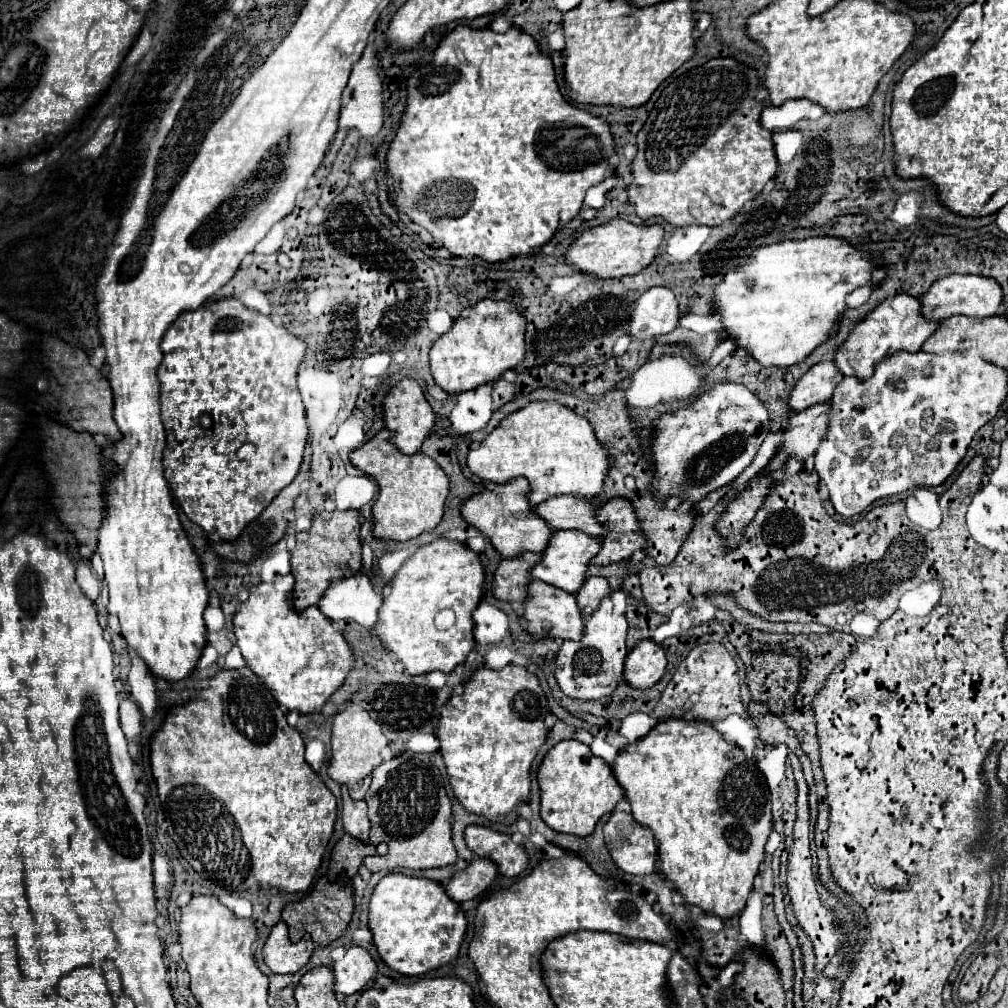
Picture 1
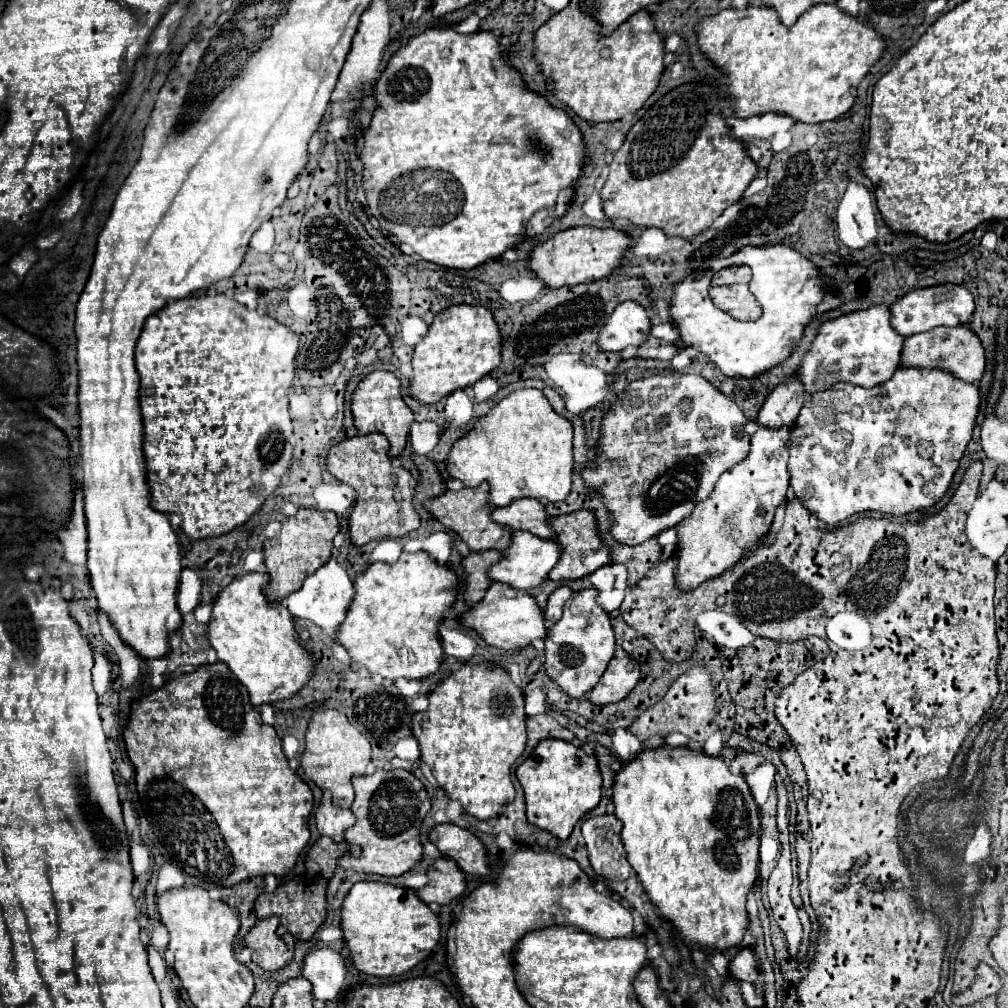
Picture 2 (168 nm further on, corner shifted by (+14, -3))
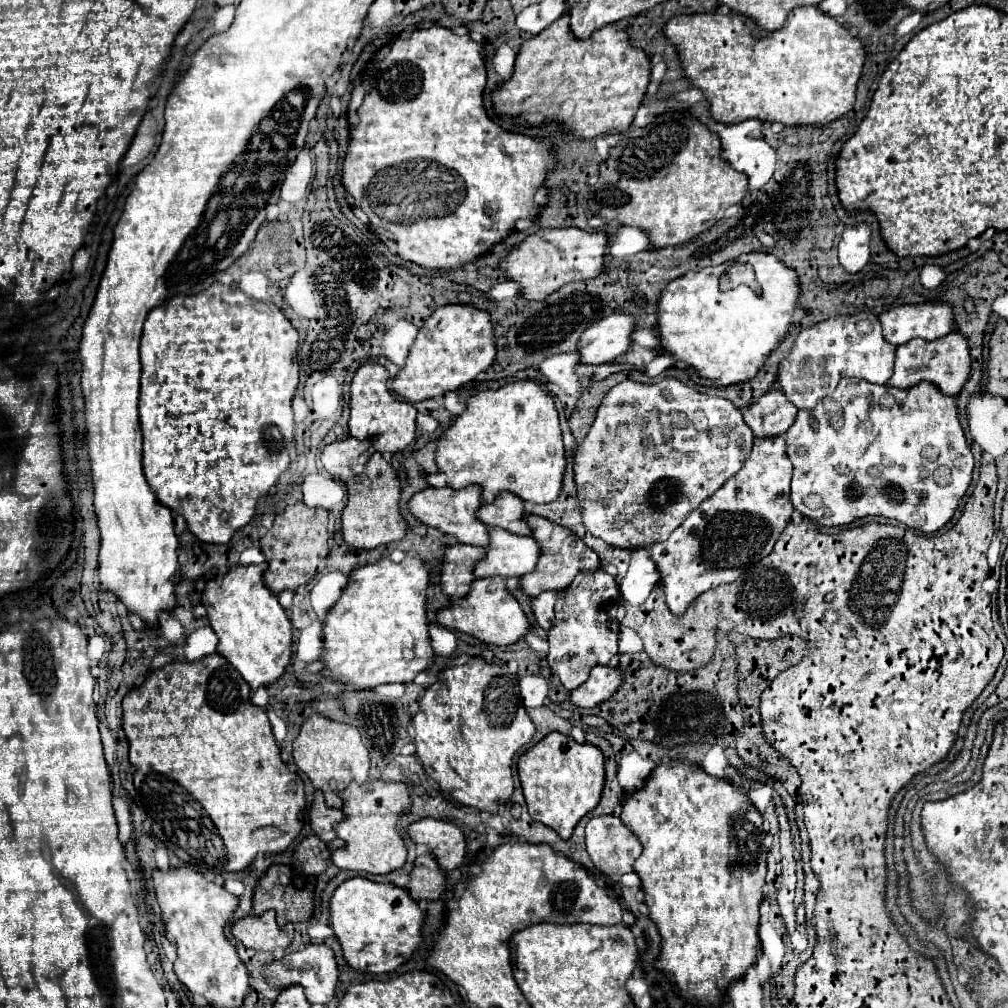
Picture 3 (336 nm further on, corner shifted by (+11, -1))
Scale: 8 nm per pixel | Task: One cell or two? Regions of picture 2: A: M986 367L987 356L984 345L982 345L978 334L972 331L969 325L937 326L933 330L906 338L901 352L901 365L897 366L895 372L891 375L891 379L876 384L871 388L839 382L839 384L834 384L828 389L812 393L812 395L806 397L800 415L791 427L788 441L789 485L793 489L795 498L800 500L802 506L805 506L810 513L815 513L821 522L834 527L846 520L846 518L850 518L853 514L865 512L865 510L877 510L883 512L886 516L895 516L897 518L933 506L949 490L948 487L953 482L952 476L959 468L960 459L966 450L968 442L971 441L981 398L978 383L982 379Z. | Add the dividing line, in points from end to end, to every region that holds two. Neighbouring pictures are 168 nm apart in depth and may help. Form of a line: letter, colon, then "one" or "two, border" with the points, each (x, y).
A: two, border (901, 365), (940, 367), (962, 379), (977, 383)

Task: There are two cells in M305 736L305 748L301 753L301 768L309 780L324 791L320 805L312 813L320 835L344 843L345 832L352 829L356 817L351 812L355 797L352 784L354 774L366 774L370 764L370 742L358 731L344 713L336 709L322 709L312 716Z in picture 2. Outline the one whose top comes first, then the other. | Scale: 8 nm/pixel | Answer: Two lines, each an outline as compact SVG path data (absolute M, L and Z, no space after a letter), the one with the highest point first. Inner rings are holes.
M322 709L312 716L301 753L301 768L309 780L322 791L329 790L332 803L339 808L351 809L355 797L352 784L354 774L366 774L370 764L370 742L358 731L344 713L336 709Z
M325 790L320 805L312 813L320 835L332 838L334 842L344 843L345 832L352 829L356 817L351 809L344 809L332 803L332 795Z

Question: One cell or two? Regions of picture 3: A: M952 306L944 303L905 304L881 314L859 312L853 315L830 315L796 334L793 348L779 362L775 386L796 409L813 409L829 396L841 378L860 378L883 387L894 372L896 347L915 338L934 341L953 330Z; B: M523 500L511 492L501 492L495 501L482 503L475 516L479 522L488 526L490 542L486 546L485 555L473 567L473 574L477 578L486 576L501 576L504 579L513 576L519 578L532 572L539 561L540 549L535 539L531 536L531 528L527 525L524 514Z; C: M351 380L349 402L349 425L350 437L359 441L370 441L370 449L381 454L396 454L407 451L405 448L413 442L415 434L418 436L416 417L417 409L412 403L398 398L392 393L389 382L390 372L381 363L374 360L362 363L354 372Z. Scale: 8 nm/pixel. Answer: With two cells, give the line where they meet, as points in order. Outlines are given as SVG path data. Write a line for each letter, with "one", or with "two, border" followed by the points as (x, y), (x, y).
A: two, border (878, 315), (877, 318), (881, 327), (882, 337), (896, 346)
B: two, border (488, 527), (498, 526), (515, 534), (530, 535)
C: one

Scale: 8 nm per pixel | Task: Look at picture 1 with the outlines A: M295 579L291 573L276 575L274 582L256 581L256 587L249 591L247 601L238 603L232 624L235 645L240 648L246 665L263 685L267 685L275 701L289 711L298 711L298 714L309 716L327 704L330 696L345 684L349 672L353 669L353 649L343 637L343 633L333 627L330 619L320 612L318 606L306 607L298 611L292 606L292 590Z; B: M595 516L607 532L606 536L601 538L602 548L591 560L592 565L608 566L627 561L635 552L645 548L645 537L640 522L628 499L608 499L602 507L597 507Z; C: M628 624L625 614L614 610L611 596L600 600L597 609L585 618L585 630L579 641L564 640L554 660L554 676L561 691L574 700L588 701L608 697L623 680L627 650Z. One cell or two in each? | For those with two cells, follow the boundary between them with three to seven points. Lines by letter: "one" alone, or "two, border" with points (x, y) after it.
A: one
B: one
C: one

